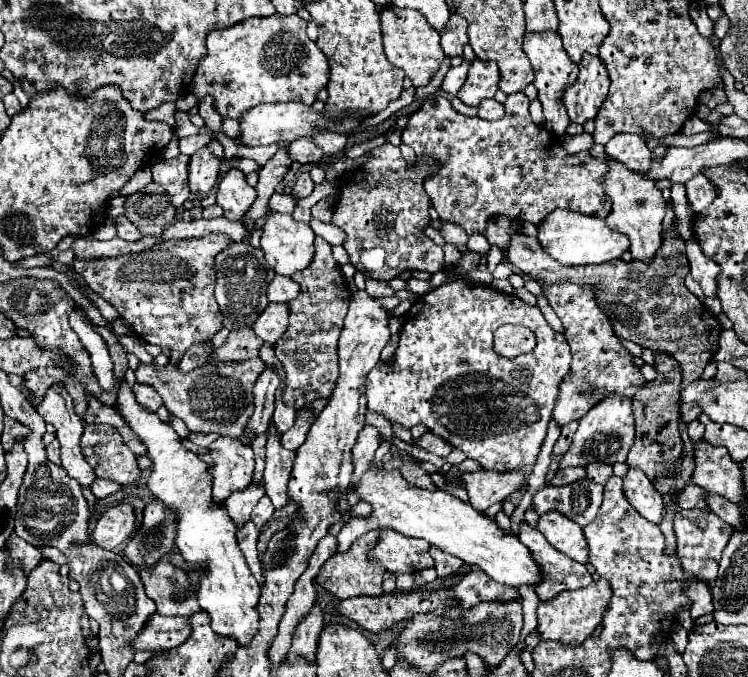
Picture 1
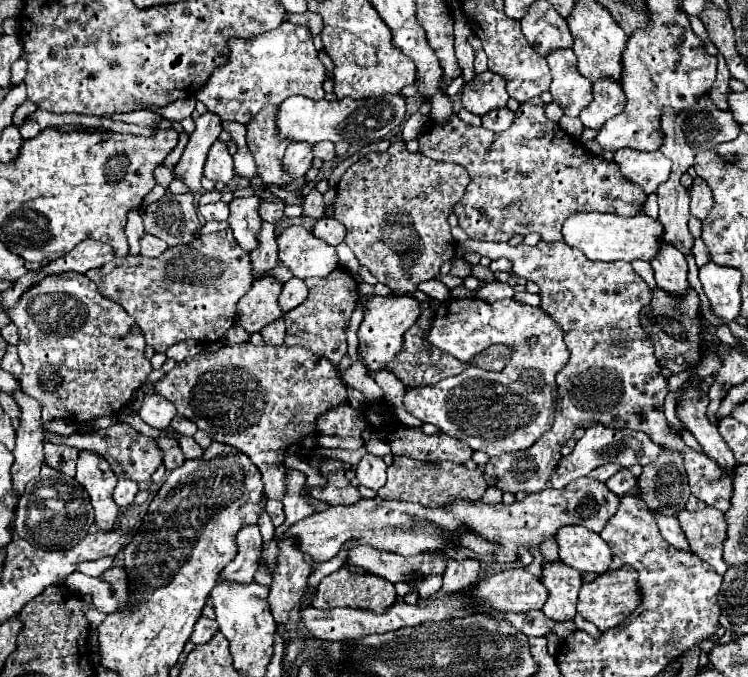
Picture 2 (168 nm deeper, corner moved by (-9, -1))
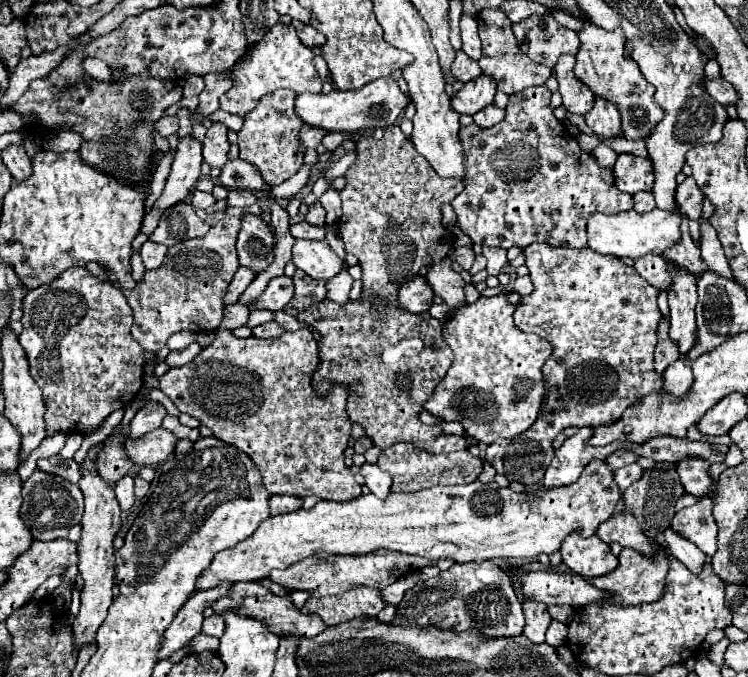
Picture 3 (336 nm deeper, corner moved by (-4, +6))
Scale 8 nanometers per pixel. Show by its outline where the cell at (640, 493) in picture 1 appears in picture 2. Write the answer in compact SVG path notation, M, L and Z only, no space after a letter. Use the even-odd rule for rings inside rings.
M656 513L654 517L656 517L656 523L658 523L658 529L660 529L662 537L664 537L670 545L674 545L674 547L678 547L678 549L690 549L686 537L684 537L684 533L682 533L682 529L680 529L680 525L678 525L678 519L676 519L674 515Z

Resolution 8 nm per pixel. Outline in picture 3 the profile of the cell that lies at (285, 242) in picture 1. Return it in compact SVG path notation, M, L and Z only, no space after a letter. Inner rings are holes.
M295 240L293 264L315 280L331 280L345 266L325 240Z

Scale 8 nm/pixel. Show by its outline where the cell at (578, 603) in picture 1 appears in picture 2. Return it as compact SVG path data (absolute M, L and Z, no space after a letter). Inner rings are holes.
M622 565L616 571L606 571L592 583L584 583L578 595L578 615L594 623L600 631L608 631L610 627L616 627L618 623L622 623L624 617L628 617L640 601L634 585L634 577L636 577L634 569L630 565Z

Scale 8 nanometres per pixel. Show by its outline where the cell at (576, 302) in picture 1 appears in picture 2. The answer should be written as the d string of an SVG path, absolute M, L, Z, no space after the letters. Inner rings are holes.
M468 239L458 245L458 253L464 255L468 251L476 251L492 261L506 257L512 263L514 275L534 281L540 287L540 307L562 327L564 343L570 349L570 361L556 377L556 419L550 433L538 439L530 449L526 449L526 453L492 457L484 467L484 479L488 485L502 493L542 491L560 461L560 449L572 433L578 427L586 429L602 421L614 429L628 427L632 431L644 431L654 443L682 451L692 495L726 513L730 509L732 479L726 477L726 473L722 473L722 469L718 469L718 465L714 465L714 461L704 453L684 445L682 437L670 433L666 425L664 397L668 393L668 383L660 373L654 349L650 349L650 341L638 321L640 311L650 303L650 289L632 265L624 261L590 261L584 253L570 249L564 241L540 241L536 247L510 247L508 243ZM514 459L518 459L518 469L514 469Z

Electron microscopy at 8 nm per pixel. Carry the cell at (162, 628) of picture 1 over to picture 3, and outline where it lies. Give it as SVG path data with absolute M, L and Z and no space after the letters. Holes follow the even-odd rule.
M211 614L209 618L203 620L203 634L221 638L223 632L225 632L225 620L223 620L221 614Z

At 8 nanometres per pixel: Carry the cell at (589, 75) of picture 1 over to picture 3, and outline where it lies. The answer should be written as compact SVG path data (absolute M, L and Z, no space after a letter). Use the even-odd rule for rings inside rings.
M597 98L593 110L585 116L585 122L595 132L595 136L603 140L621 138L621 116L617 114L617 106L609 102L601 102Z

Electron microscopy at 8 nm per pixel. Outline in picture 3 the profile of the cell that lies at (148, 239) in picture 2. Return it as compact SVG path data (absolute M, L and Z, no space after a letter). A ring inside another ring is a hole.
M147 240L141 248L141 258L143 258L143 264L147 270L157 270L161 264L163 264L163 258L167 254L167 248L161 246L161 244L155 244L151 240Z

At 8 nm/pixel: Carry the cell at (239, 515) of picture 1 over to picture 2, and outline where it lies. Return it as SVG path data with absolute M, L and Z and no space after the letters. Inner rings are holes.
M244 525L236 535L238 553L222 571L222 579L252 581L258 569L258 557L262 553L262 537L258 525Z

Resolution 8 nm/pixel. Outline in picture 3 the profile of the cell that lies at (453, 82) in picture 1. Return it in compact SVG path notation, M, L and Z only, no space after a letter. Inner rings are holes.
M461 16L461 42L463 42L463 52L479 60L481 58L481 40L477 34L477 20L469 16Z

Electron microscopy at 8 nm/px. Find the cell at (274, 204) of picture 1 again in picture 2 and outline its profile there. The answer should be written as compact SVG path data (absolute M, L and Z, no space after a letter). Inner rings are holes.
M264 201L264 203L262 203L262 209L260 209L258 213L260 213L260 217L262 217L264 221L278 223L278 221L282 219L282 215L284 215L284 203L282 203L282 201L278 201L278 203Z

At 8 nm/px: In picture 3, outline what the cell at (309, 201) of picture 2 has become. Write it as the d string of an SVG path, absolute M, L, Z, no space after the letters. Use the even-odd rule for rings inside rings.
M319 202L309 206L309 214L307 214L307 222L311 222L313 226L323 226L325 224L325 210Z

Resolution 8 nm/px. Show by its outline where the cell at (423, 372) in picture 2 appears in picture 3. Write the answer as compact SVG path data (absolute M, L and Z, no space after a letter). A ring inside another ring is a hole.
M391 126L385 130L383 138L381 140L373 140L373 138L361 138L357 142L357 158L355 162L351 164L351 168L347 170L345 174L347 178L347 186L345 190L341 192L341 200L343 200L343 218L339 218L337 222L337 230L339 230L339 236L343 238L345 242L345 252L357 256L359 260L359 266L363 270L363 292L361 292L361 298L357 302L351 302L351 304L337 304L337 302L331 302L331 300L323 300L319 302L317 306L309 306L307 310L299 312L297 314L297 320L301 324L307 324L309 328L317 330L317 334L321 336L319 340L319 364L317 364L317 370L313 372L313 390L317 390L317 394L321 398L325 398L329 392L331 392L331 386L333 384L341 384L343 388L347 388L347 414L351 418L351 422L359 422L365 430L367 430L367 436L373 440L373 444L381 450L397 444L397 442L409 442L409 444L415 444L415 446L421 446L423 450L429 450L431 454L449 454L449 452L459 452L459 450L467 450L467 442L465 438L457 438L457 436L449 436L443 432L441 426L427 426L419 420L419 414L423 412L423 404L429 400L429 396L435 392L435 386L445 378L451 362L453 362L453 352L449 350L445 338L443 338L443 324L439 320L430 316L428 312L420 314L420 319L417 314L409 314L407 310L403 310L397 302L397 294L399 294L399 288L411 278L411 276L417 276L425 266L431 266L431 264L437 264L439 260L443 260L451 248L453 248L453 234L445 228L443 230L443 224L441 224L441 206L445 202L451 202L461 190L463 190L463 182L461 180L455 180L455 178L441 178L437 176L437 172L425 162L425 158L421 158L421 154L417 154L413 142L401 132L399 126Z

